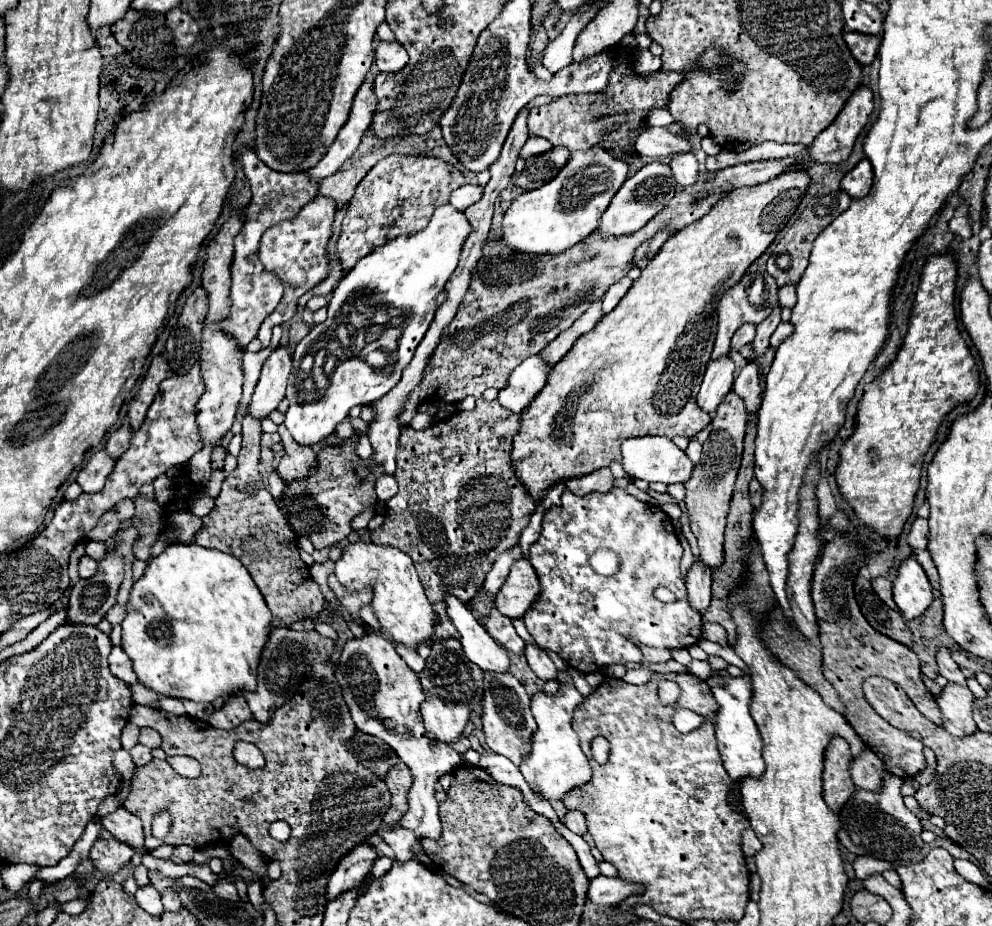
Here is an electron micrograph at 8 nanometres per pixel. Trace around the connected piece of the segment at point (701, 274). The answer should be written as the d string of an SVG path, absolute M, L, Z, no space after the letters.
M794 168L792 172L782 172L780 176L768 180L766 184L756 184L756 186L746 186L746 188L736 188L732 192L728 192L724 198L720 198L708 212L708 216L702 216L700 220L696 220L696 224L688 224L688 228L672 234L662 248L658 250L658 254L654 258L650 258L650 262L646 264L646 268L642 268L642 274L638 280L634 280L634 284L630 286L630 290L626 292L626 296L620 300L620 304L606 314L596 326L594 330L582 334L574 346L570 348L570 352L552 368L552 372L548 374L548 380L544 384L544 388L540 390L540 396L536 396L536 400L530 404L530 408L522 414L520 418L520 432L514 436L514 448L512 448L512 464L516 470L516 476L524 482L526 490L530 492L530 496L534 500L542 500L544 490L560 480L568 480L568 478L576 478L576 476L584 476L590 474L602 466L608 466L612 460L620 460L620 444L626 438L634 438L634 436L646 436L646 434L656 434L656 436L686 436L692 438L694 434L698 434L700 430L704 430L710 424L710 414L700 410L696 404L696 392L702 384L702 376L706 372L710 354L712 354L712 346L714 346L714 338L716 338L716 324L718 320L712 318L696 318L696 316L712 316L716 310L716 300L718 296L728 288L734 286L746 272L746 268L764 254L764 250L772 244L772 240L776 238L776 234L784 228L784 224L792 218L792 214L796 212L796 208L800 206L806 190L810 184L810 176L806 170L798 170Z

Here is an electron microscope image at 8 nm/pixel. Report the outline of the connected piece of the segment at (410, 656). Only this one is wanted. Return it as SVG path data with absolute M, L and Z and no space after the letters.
M394 644L394 646L396 646L396 652L404 658L404 662L406 662L414 672L420 672L420 670L424 668L424 660L422 660L414 650L410 650L410 648L402 646L402 644Z

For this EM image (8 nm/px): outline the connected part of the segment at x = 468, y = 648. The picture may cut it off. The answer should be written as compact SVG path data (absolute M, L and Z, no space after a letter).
M446 596L446 616L452 620L454 628L460 634L460 644L470 662L474 662L482 670L492 670L492 672L506 672L510 658L508 652L498 646L484 628L474 620L474 616L468 612L468 608L456 598L456 596Z

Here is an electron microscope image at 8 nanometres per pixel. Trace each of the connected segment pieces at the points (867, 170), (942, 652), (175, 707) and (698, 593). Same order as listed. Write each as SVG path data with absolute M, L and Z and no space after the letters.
M860 160L856 168L852 168L840 182L842 190L846 190L852 198L862 198L870 192L872 188L872 178L874 178L874 172L872 172L872 164L870 160Z
M940 648L936 654L936 664L938 664L938 674L944 676L948 682L954 684L966 684L966 678L962 674L962 670L958 668L958 664L950 658L948 648Z
M160 696L160 708L162 708L164 712L176 714L176 716L186 714L186 712L184 712L184 706L182 706L182 700L176 700L176 698L170 698L170 696Z
M694 560L688 568L686 590L690 604L702 614L710 604L710 568L702 560Z

